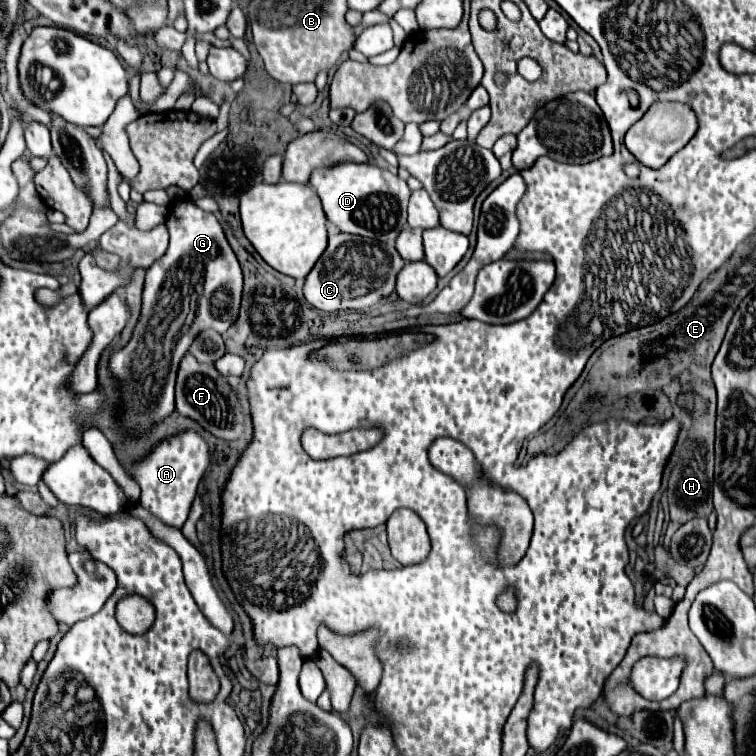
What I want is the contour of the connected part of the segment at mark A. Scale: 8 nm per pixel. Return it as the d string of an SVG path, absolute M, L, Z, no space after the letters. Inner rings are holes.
M184 431L156 445L152 453L134 469L136 481L142 489L142 495L140 495L142 507L148 509L152 515L156 515L160 521L164 521L166 525L180 529L188 519L190 505L196 497L198 483L208 467L208 461L210 461L208 445L194 431Z

